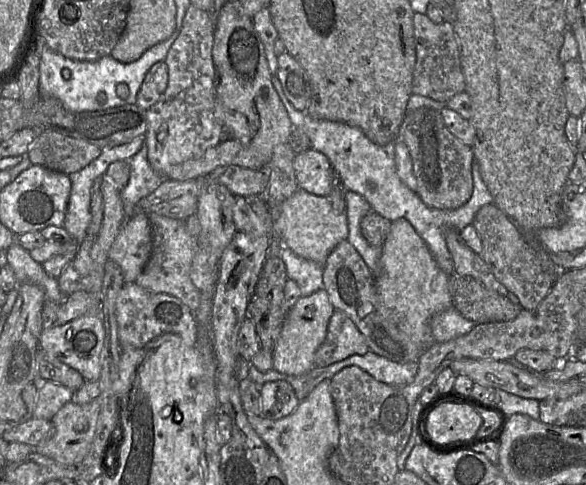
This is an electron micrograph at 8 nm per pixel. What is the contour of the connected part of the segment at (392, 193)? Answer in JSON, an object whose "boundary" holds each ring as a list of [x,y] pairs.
{"boundary":[[[272,76],[272,83],[293,126],[304,130],[309,138],[310,148],[323,153],[328,158],[343,188],[363,196],[373,212],[390,222],[405,218],[426,243],[439,267],[448,275],[454,274],[453,260],[445,240],[446,230],[452,228],[460,232],[472,224],[482,206],[493,203],[493,197],[482,179],[476,159],[472,161],[473,192],[470,199],[455,210],[430,208],[423,203],[417,192],[409,189],[399,178],[395,164],[395,141],[383,146],[377,145],[355,126],[343,122],[314,119],[307,112],[298,111],[290,104],[276,76]]]}

